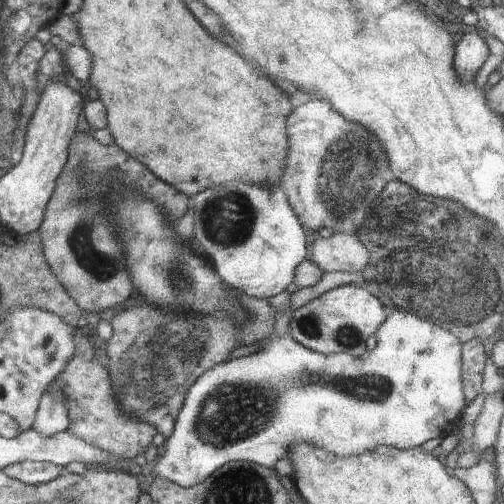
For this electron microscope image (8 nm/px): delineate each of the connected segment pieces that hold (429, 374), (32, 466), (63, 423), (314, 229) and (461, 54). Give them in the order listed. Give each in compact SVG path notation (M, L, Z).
M390 309L387 320L382 327L375 333L377 337L376 347L373 350L364 350L364 354L358 357L350 356L346 353L322 354L301 345L299 341L295 341L291 336L274 335L272 339L263 344L255 353L249 356L226 361L208 369L188 390L186 400L181 406L180 412L175 420L172 436L167 438L166 451L163 457L156 459L153 474L162 476L166 480L174 482L181 487L193 487L199 482L206 480L214 471L223 467L232 461L244 461L259 464L265 467L276 466L274 462L278 462L283 458L288 458L286 448L294 442L304 440L306 444L314 444L318 448L324 448L336 456L342 458L350 458L350 456L362 456L370 450L376 450L381 446L393 447L394 449L413 449L418 448L426 440L442 437L444 428L452 422L458 420L460 412L467 408L466 398L464 398L464 390L462 390L462 342L459 337L454 336L447 329L440 327L437 323L424 319L422 316L414 313L405 313L403 310Z
M22 461L6 466L3 471L12 479L34 486L34 484L44 484L58 478L62 469L62 466L54 463Z
M54 378L42 394L32 426L42 436L54 436L56 432L67 430L71 423L68 406L60 394L60 388L54 384L56 380L58 378Z
M322 98L298 106L292 122L288 114L287 133L292 156L288 156L288 172L280 176L279 183L292 196L296 216L313 235L325 227L332 228L334 233L356 236L360 224L372 214L380 192L388 182L396 181L384 146L380 146L370 130L346 120Z
M481 31L465 33L461 39L458 39L455 56L452 56L454 58L452 64L464 84L474 81L478 70L482 68L482 64L486 62L489 54L488 44Z

